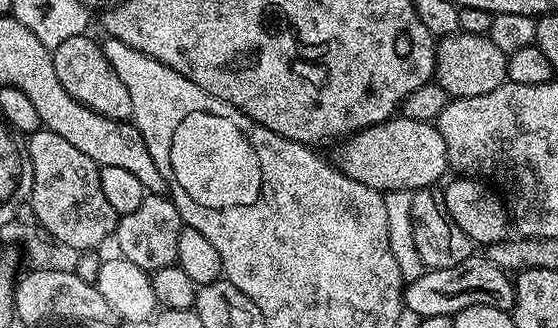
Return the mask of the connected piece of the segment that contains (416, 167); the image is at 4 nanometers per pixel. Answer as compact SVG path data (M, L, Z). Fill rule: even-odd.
M398 115L362 132L354 132L341 146L335 157L341 172L382 194L391 190L414 193L419 188L432 188L444 172L450 171L449 151L433 122L415 122Z

